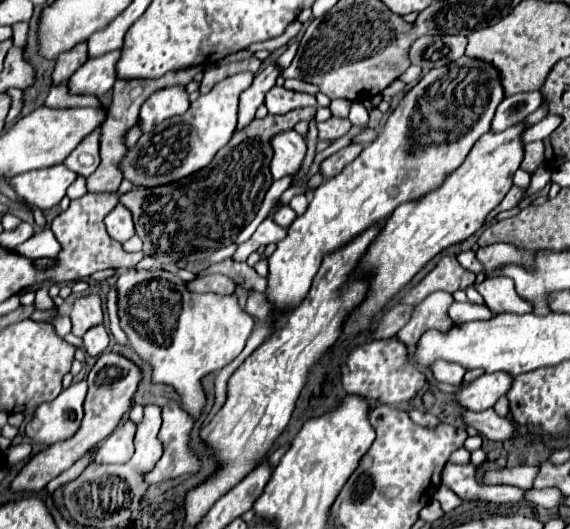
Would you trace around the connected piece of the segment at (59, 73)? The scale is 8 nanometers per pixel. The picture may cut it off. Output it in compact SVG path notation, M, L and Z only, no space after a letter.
M79 44L73 50L61 54L57 58L55 70L53 70L53 86L65 82L71 78L71 74L87 60L87 44Z

